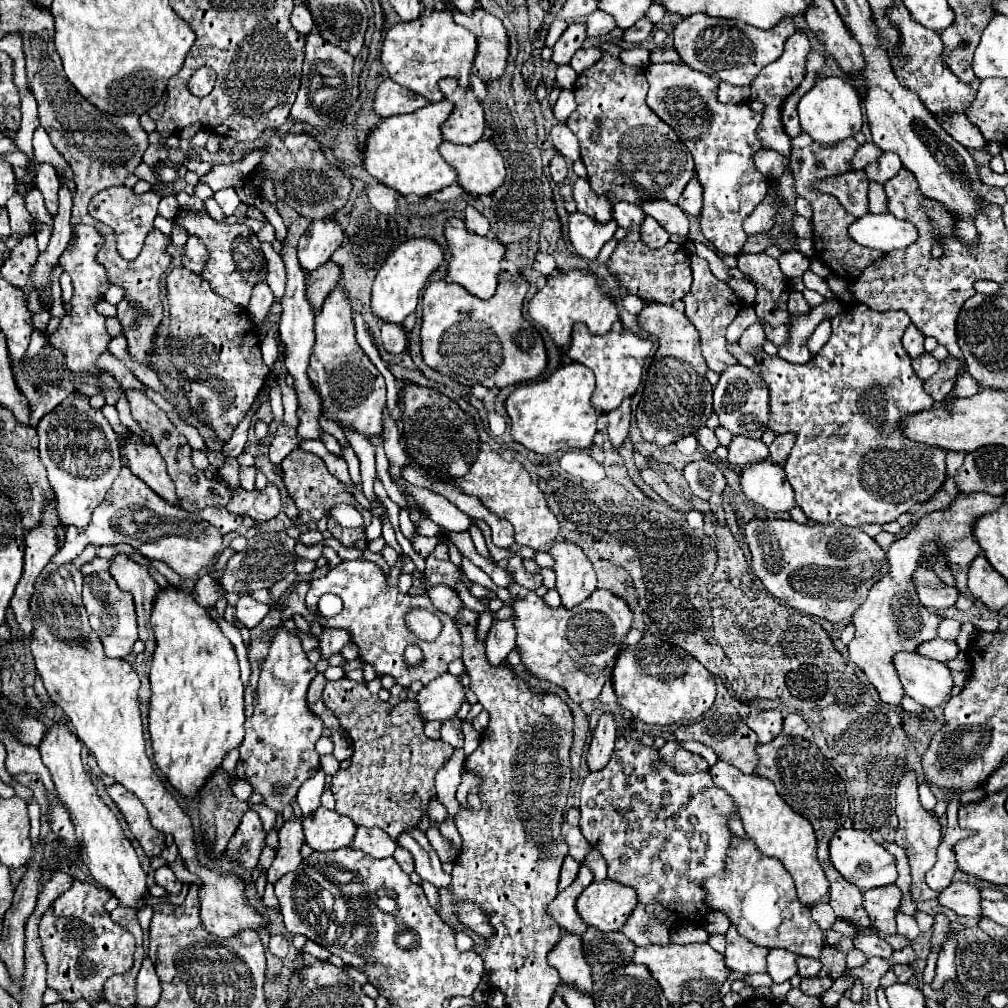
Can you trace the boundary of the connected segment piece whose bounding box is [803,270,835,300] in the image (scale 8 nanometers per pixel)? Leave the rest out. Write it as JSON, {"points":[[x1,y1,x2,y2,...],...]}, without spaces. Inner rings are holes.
{"points":[[807,270,807,272,803,274,803,282,805,282,805,286,807,286,807,288,811,288,811,290,819,292,819,294,821,294,821,296,825,296,827,300,835,300,835,294,833,294,833,292,831,292,831,288,827,286,825,278,817,276,815,272]]}

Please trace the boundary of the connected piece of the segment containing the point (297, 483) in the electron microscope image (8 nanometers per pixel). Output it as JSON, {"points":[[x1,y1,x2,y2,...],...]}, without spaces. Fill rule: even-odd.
{"points":[[297,448,281,462,281,466,283,466,285,488,287,488,289,496,295,500,295,506,301,510,299,522,303,522,303,524,307,524,309,520,319,522,325,516,325,512,329,510,329,506,333,506,333,504,355,502,353,496,345,490,345,484,341,480,337,480,333,474,329,474,325,462,317,454],[339,486,343,486,343,488,339,490]]}

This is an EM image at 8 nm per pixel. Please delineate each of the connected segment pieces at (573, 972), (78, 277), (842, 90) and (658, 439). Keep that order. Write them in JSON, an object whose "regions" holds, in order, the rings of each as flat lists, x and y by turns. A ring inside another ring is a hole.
{"regions":[[[561,932,561,942,551,950,549,964,557,968,561,974,561,982,577,988,579,992,591,996,593,992,593,978,591,978,591,966,587,964,583,950,581,950,581,938,573,934]],[[77,224,73,226,73,240,67,244,65,252,59,258,59,266,69,272,73,280,73,298,71,298,71,314,67,314,57,330,49,336,49,342,59,348,65,354,65,364,73,372,99,372,95,368,95,360,101,356,101,352,107,348,107,342,111,336,105,328,105,316,97,314,95,304,103,300,103,294,111,286,105,266,97,262,97,254,103,248,103,236,97,234,93,226]],[[827,76,819,78,817,84,801,98,799,102,799,120,803,126,803,132,811,134,811,138,819,144,833,144,847,136,855,136,861,130,861,100,857,90,851,82,839,78,839,76]],[[651,302,643,308,643,312,639,314,639,324,643,330,647,330,649,334,657,336,659,340,659,348,651,360,651,366,647,370,647,378,645,378,645,390,643,390,643,398,637,406,637,424,639,430,643,434,643,438,651,444,657,446,669,446,673,442,677,442,683,436,689,434,697,434,705,422,711,418,713,414,713,406,711,406,711,396,713,396,713,386,711,382,705,378,707,372,707,362,701,356,701,348,699,348,699,334,697,328,687,320,687,316,683,312,677,312,673,306,667,304,657,304]]]}

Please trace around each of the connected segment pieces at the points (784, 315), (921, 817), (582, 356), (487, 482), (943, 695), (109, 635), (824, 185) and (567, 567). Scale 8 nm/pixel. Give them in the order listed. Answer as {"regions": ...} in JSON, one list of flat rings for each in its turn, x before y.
{"regions":[[[765,252,761,254,739,254,737,258,737,268,743,272,743,274,749,274,753,280,755,280,755,286,759,296,755,300,755,312,757,312,757,318,761,320,763,328,765,328,765,338,769,342,773,342,777,348,785,346,789,342,789,324,791,324,791,314,787,310,787,300,789,298,789,282,787,278,781,274,779,270,779,264,777,260,769,258]],[[905,766,899,782,897,782,897,792,895,792,895,802,897,802,897,818,898,826,895,834,895,842,901,848,905,848,907,858,909,858,909,866,911,866,911,876,913,876,913,884,911,884,911,896,915,902,919,900,927,900,927,898,935,898,937,892,933,892,927,884,925,884,925,874,927,870,935,864,935,852,937,846,941,842,941,824,935,812,927,812,921,808,919,802,919,794,917,794,917,774,913,770,909,770]],[[579,322,573,326,573,340,571,340,571,348,567,350,567,356,593,370,597,378,597,388,593,392,591,402,595,408,603,408,601,412,611,412,623,402,623,398,633,396,637,392,641,384,643,364,651,348,653,348,651,340,639,338,627,328,621,332,611,330,607,334,591,334,589,328,583,322]],[[485,442,481,444,481,452,479,452,477,460,473,462,469,474,465,478,457,480,457,488,463,490,465,494,477,496,489,512,507,520,513,526,515,542,521,546,529,546,529,548,537,550,543,544,551,544,555,540,555,536,559,534,557,518,547,510,543,492,531,480,527,470,517,460,501,458]],[[897,652,895,668,899,672,905,694,927,710,943,704,953,688,951,672,943,662,919,654]],[[97,572,83,578,83,604,89,614,91,628,101,636,105,646,105,654,109,658,125,658,131,654,133,644,137,640,137,622,133,610,133,596,119,590,117,582,109,572]],[[851,170,837,178,827,178,815,182,815,188,821,192,833,194,843,208,855,218,869,214,869,196,867,196,867,176,865,170]],[[557,540,549,554,555,560,555,574,557,574,557,592,563,600,565,606,573,608,579,602,583,602,595,588,597,588,597,580,595,580,595,570,589,562,589,558,585,556,585,552,569,542,569,540]]]}

